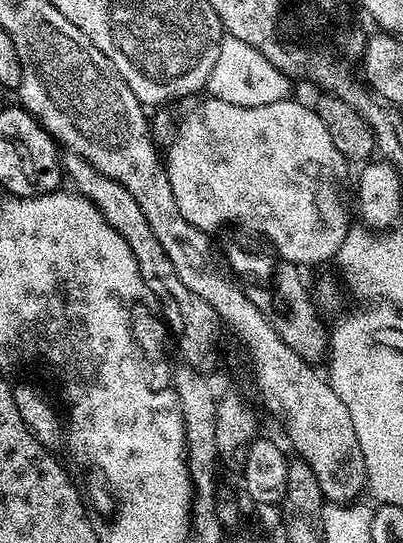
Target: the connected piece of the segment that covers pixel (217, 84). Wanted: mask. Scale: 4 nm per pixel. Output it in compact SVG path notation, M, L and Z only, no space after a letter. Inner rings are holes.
M223 36L220 43L220 55L212 66L212 75L208 75L205 92L215 101L232 103L236 107L268 107L272 103L291 100L291 78L285 77L256 47L248 47L244 39Z

